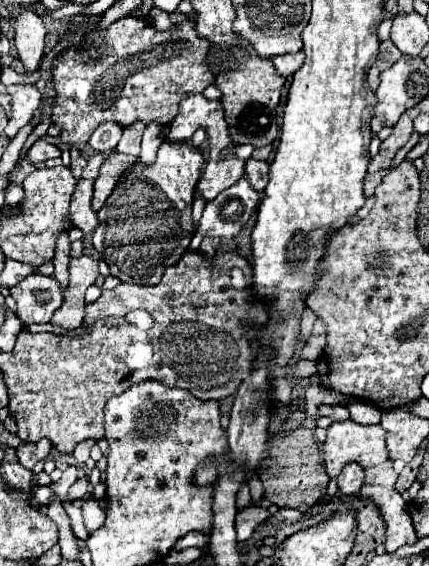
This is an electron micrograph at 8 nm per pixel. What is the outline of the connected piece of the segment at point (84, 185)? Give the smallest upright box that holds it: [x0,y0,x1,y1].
[69,179,97,237]

